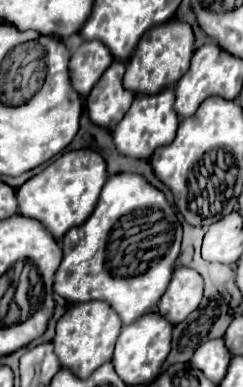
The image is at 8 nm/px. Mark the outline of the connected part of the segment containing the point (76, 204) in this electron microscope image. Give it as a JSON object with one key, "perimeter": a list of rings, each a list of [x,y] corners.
{"perimeter":[[[88,148],[70,150],[16,190],[20,214],[42,222],[54,238],[62,238],[72,226],[82,224],[90,216],[106,178],[106,162],[98,152]]]}

